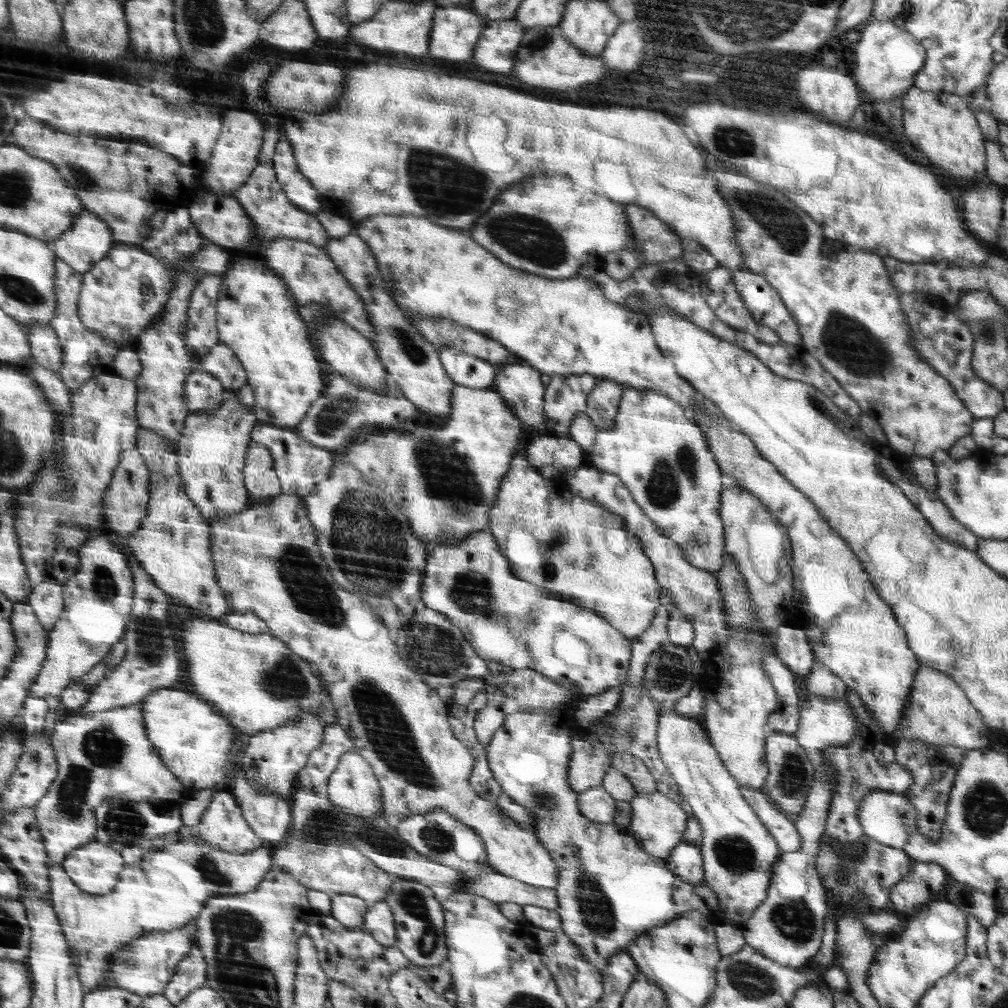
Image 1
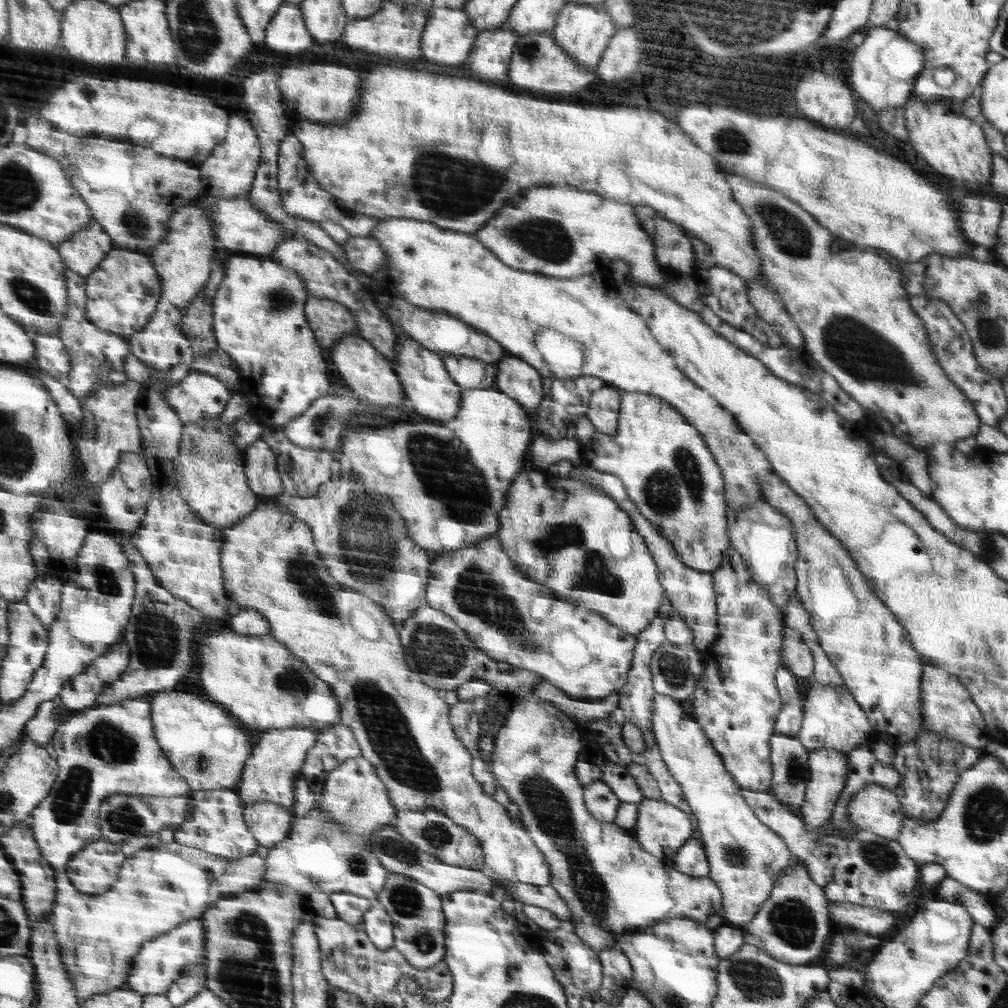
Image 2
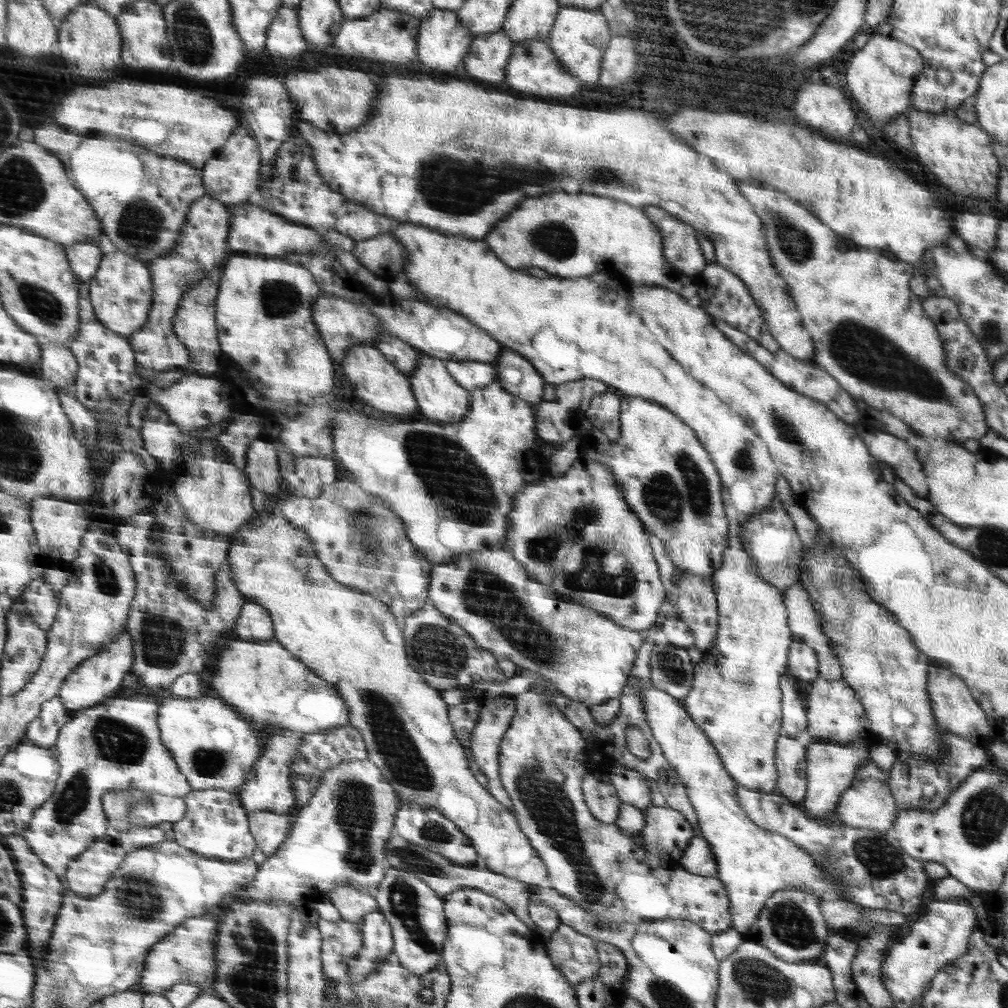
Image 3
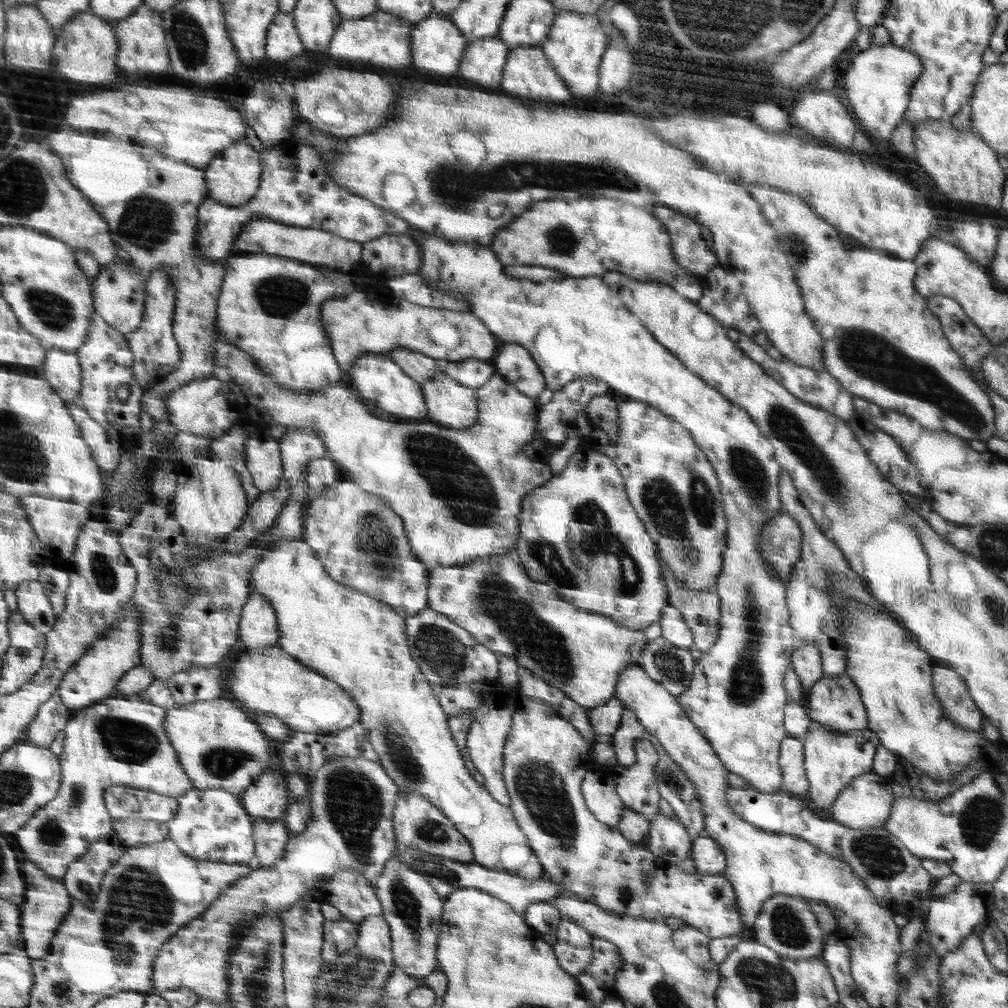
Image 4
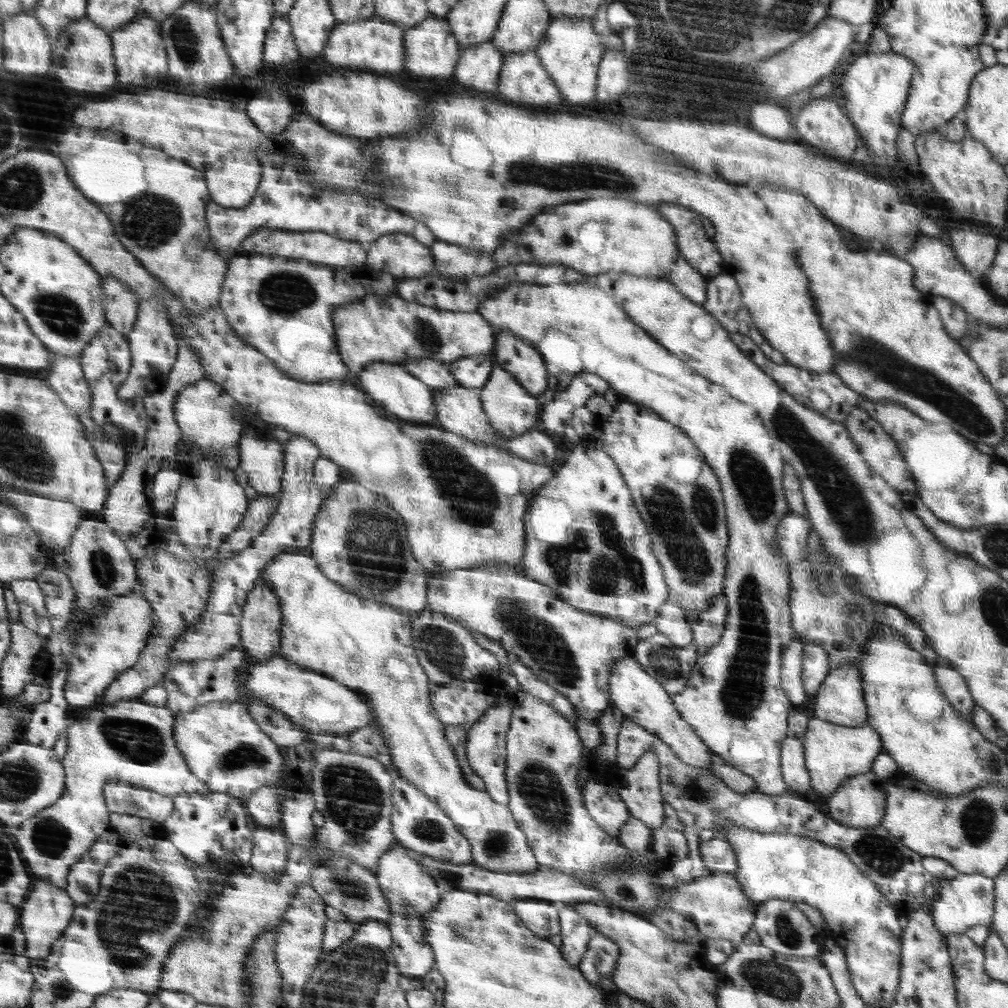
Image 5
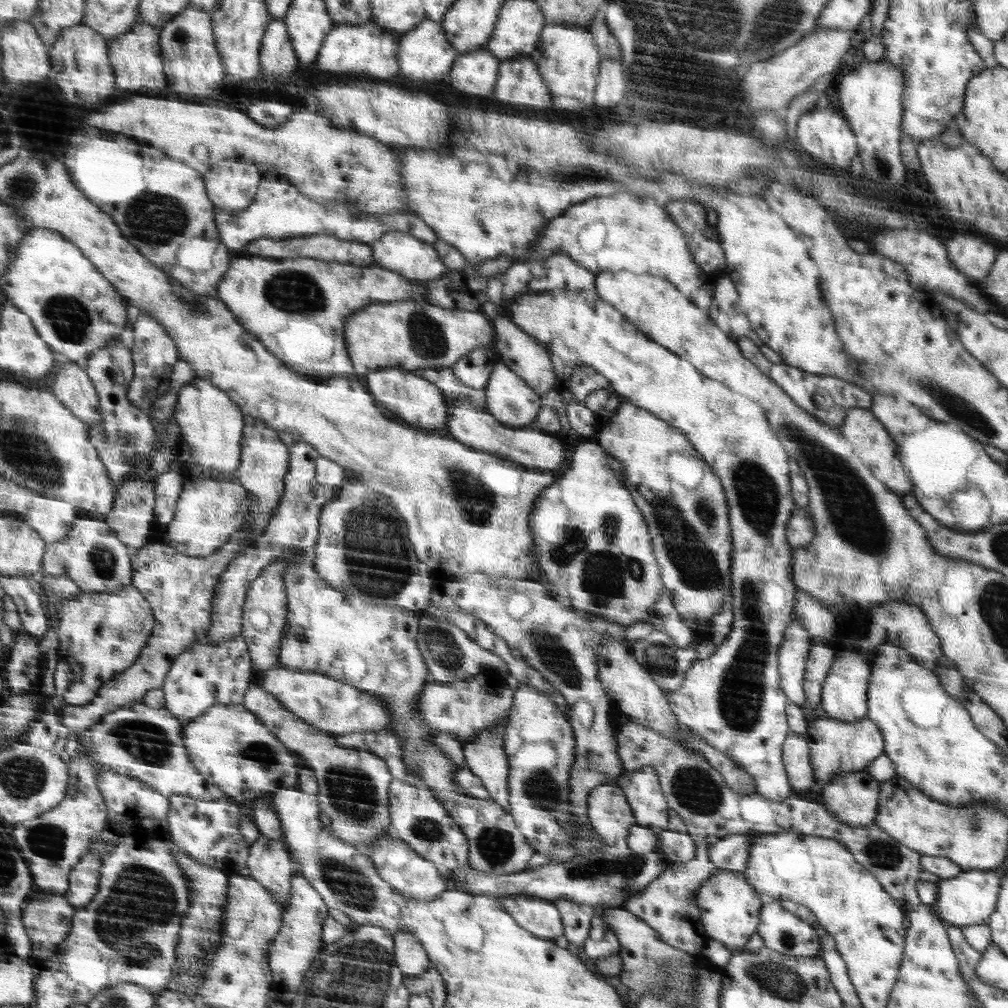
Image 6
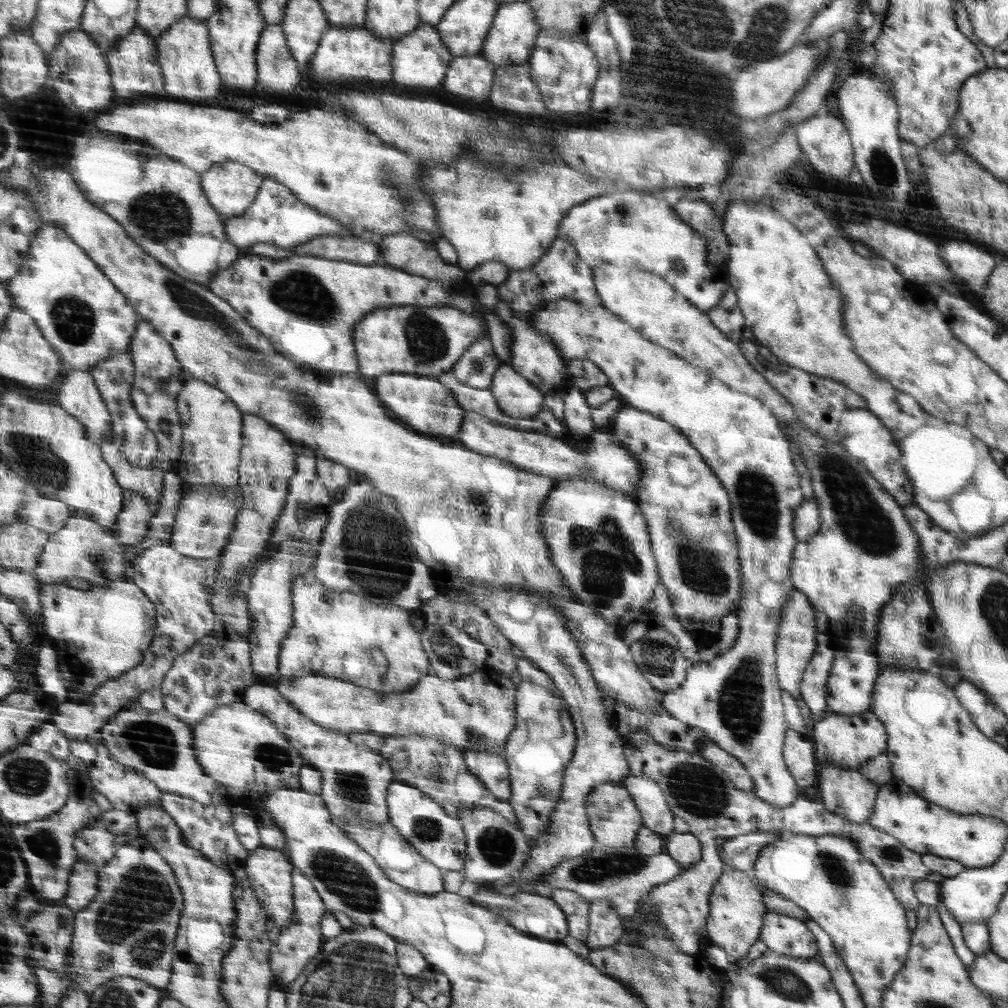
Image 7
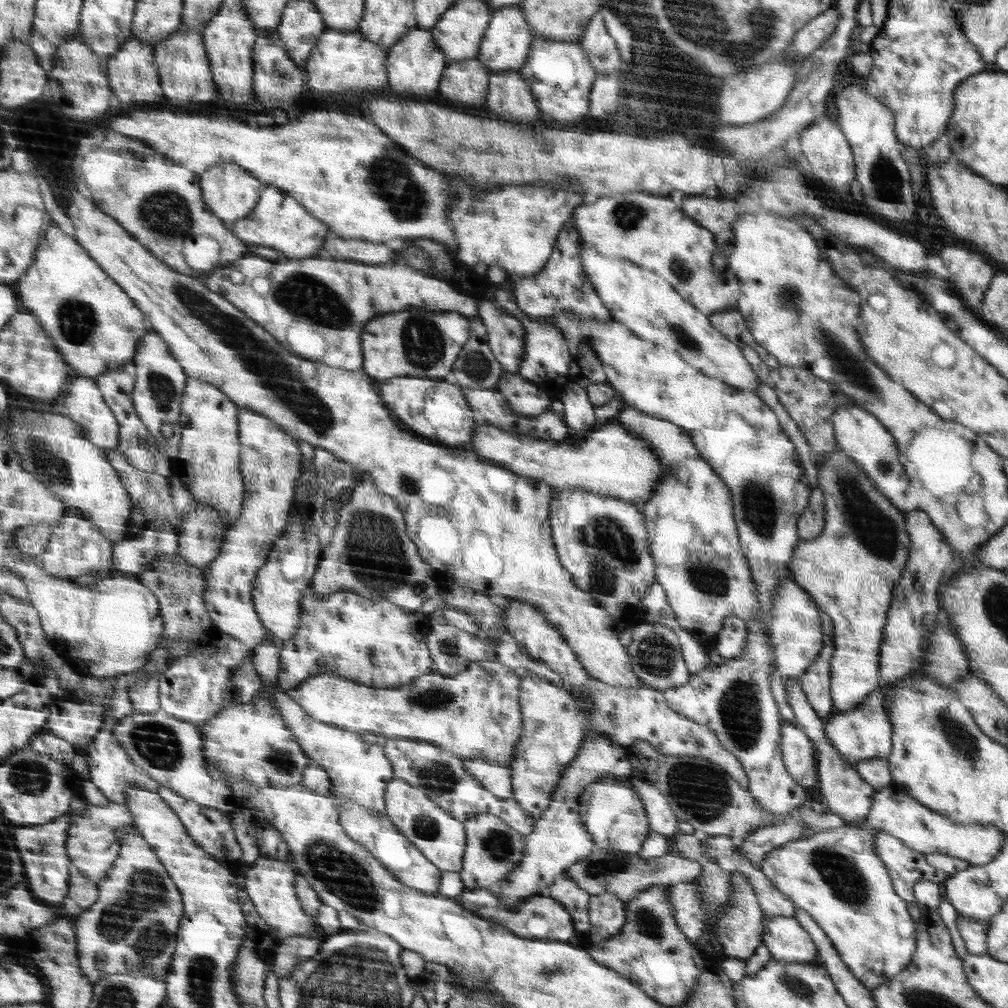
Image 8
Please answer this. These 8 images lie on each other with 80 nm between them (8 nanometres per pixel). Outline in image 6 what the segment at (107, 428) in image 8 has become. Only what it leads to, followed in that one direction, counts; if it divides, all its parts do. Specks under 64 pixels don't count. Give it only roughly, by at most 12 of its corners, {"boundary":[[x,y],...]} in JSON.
{"boundary":[[66,364],[54,390],[90,426],[103,424],[101,396],[85,364]]}

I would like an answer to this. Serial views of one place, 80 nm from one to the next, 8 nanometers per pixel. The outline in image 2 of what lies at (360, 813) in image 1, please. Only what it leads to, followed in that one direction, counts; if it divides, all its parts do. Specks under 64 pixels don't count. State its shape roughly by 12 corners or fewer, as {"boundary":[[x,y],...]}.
{"boundary":[[362,755],[265,859],[268,884],[375,903],[397,811]]}

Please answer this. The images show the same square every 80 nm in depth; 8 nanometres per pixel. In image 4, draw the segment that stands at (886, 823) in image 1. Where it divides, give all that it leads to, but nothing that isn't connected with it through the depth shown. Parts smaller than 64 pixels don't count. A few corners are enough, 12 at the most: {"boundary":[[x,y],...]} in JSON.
{"boundary":[[855,777],[832,818],[854,829],[885,827],[895,799],[888,777]]}

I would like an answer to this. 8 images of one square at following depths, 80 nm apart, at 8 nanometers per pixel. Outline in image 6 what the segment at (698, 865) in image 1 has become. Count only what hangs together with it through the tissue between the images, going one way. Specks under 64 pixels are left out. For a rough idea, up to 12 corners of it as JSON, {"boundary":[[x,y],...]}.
{"boundary":[[751,835],[721,837],[709,846],[719,870],[743,872]]}

